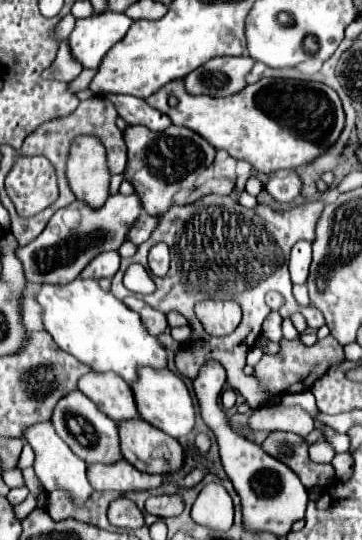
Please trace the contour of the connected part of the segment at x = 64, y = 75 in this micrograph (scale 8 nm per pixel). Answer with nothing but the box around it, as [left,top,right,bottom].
[43,40,83,82]

